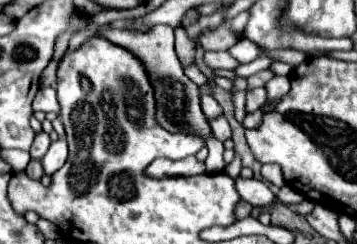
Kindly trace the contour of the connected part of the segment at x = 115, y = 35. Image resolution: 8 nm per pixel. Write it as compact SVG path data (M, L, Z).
M158 24L150 32L144 32L144 34L142 32L130 32L130 30L106 30L106 28L100 28L98 34L104 34L104 38L108 38L110 42L114 42L114 44L118 44L118 46L130 50L130 52L136 52L136 56L146 64L150 82L154 86L154 94L156 94L156 100L158 100L156 120L160 122L160 126L164 126L166 130L172 130L172 132L196 132L196 134L202 134L206 138L206 148L210 152L208 158L204 160L206 172L208 174L222 172L224 166L226 166L224 158L222 158L224 146L222 146L220 140L210 136L210 128L208 128L206 116L202 114L202 108L200 108L200 90L184 74L182 64L180 64L180 60L176 56L176 50L174 50L174 28Z

